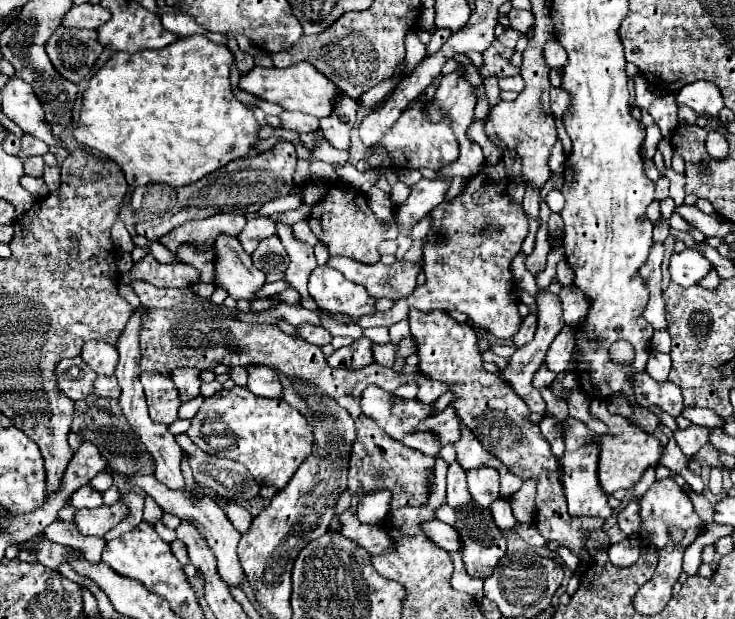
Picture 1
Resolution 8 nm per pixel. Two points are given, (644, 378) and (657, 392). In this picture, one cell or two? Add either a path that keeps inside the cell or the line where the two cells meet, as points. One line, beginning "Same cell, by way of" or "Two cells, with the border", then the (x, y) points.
Same cell, by way of (650, 386)

